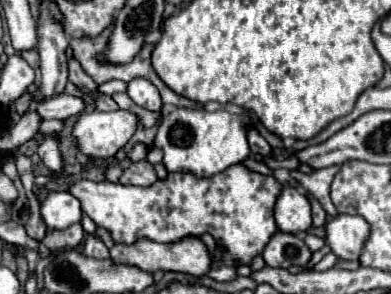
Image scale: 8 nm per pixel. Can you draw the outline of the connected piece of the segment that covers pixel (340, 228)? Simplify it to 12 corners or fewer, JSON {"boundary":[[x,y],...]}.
{"boundary":[[338,214],[326,242],[340,260],[358,262],[370,236],[362,216]]}

